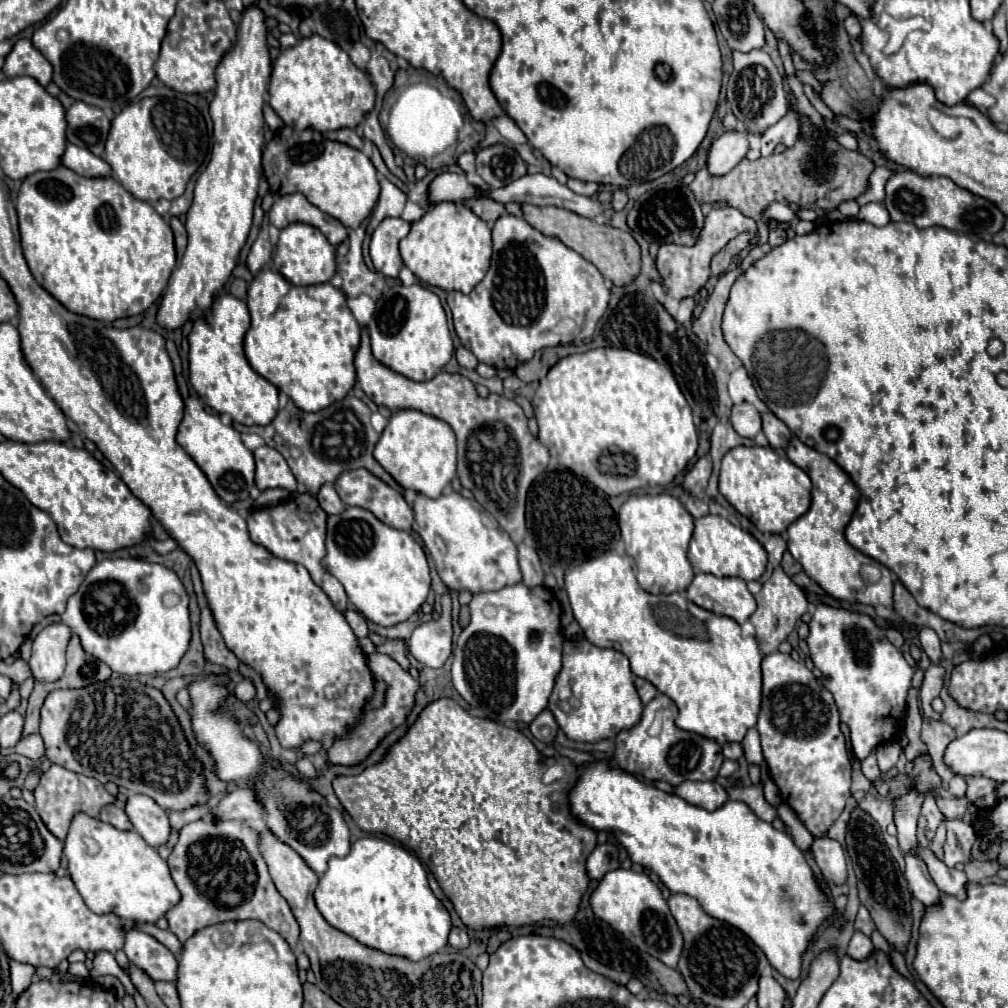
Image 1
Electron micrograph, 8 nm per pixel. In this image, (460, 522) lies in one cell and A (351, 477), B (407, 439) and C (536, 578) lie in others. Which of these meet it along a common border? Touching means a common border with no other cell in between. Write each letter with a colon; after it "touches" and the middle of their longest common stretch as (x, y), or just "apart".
A: touches (413, 518)
B: touches (432, 497)
C: touches (518, 564)

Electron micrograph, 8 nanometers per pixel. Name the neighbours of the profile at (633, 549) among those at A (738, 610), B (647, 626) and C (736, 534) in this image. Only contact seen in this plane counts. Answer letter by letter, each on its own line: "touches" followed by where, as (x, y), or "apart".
A: touches (689, 583)
B: touches (639, 581)
C: touches (687, 549)

